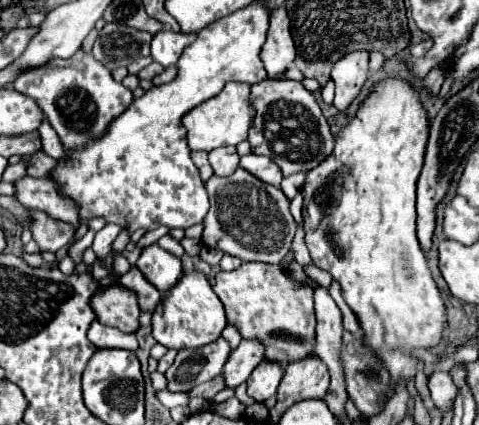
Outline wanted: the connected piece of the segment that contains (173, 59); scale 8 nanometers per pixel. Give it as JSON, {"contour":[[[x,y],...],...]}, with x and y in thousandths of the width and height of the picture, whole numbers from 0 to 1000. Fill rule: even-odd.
{"contour":[[[336,68],[315,96],[315,134],[340,158],[365,153],[390,106],[407,96],[407,82],[395,78],[361,78],[353,68]]]}

